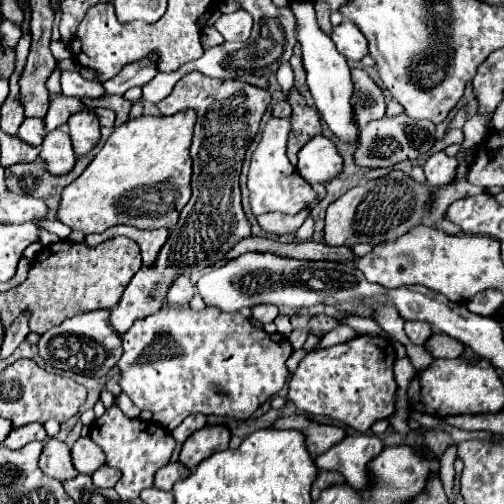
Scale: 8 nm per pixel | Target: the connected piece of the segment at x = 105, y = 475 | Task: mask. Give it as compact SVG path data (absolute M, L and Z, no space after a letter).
M104 464L92 474L92 480L94 480L96 488L114 488L116 482L120 480L120 470L110 468L110 466Z

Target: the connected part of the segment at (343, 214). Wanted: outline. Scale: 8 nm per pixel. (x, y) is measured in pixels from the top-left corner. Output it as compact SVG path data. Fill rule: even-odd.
M460 164L456 178L452 184L442 188L428 188L412 182L410 176L404 172L390 172L388 176L368 180L364 184L358 184L356 188L348 190L344 196L340 196L336 202L332 202L326 210L326 226L324 226L324 240L328 246L354 246L360 242L368 244L380 244L386 240L396 240L410 232L416 226L432 226L440 228L448 234L458 234L460 228L448 220L444 220L444 210L458 198L472 196L486 192L478 186L468 186L464 182L464 174L468 170L468 164ZM430 194L436 194L434 204L430 210L424 210L424 204Z

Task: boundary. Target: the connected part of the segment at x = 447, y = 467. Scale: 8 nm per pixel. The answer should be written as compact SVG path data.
M446 448L440 456L440 480L444 482L444 490L452 502L452 482L454 482L454 462L456 462L456 448Z

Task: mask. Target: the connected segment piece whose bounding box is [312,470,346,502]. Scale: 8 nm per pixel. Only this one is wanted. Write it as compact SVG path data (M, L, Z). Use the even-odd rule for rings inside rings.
M320 470L316 482L312 484L312 500L316 502L316 500L320 498L320 492L322 492L322 490L326 490L326 488L330 488L330 486L336 486L336 484L340 484L340 482L344 484L346 480L344 480L338 472L324 472L324 470Z

